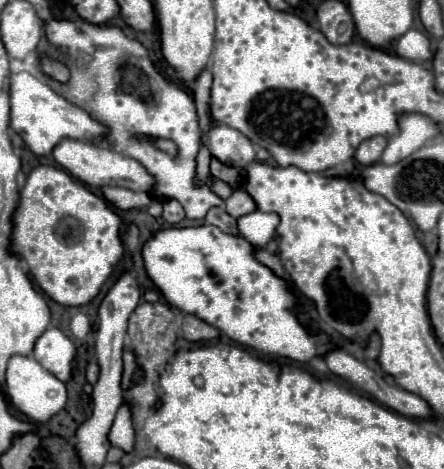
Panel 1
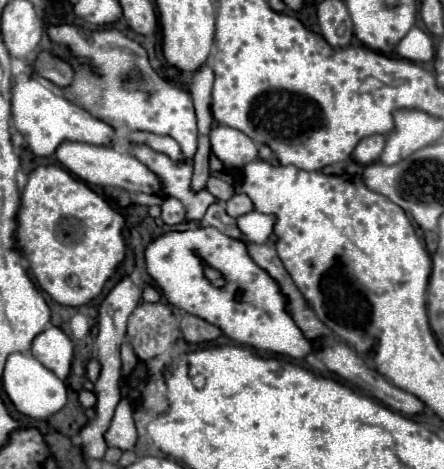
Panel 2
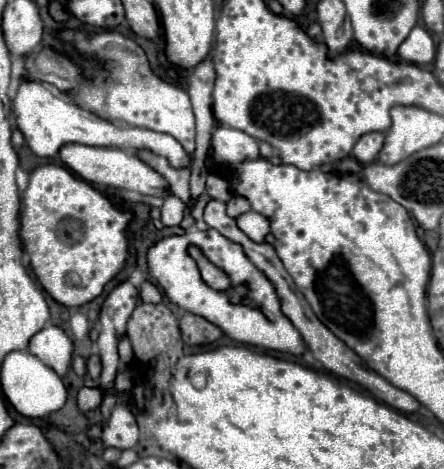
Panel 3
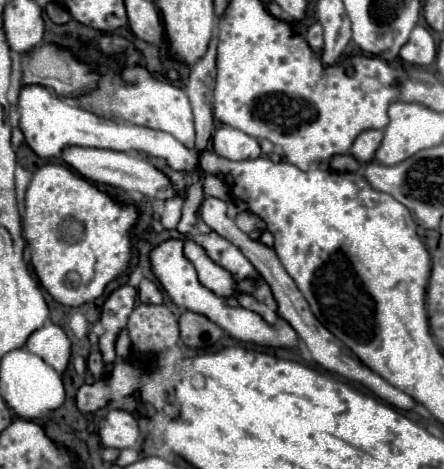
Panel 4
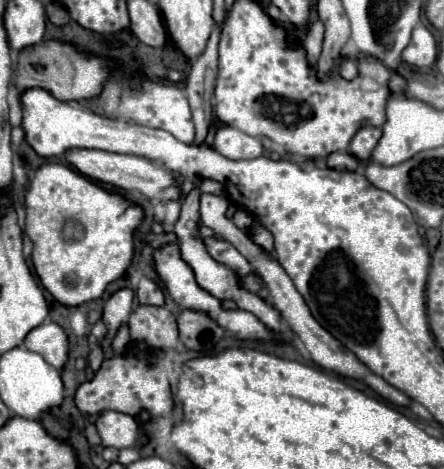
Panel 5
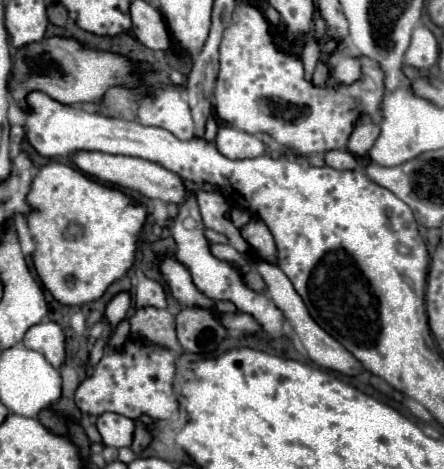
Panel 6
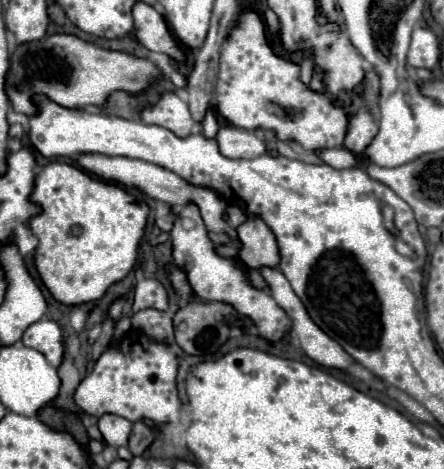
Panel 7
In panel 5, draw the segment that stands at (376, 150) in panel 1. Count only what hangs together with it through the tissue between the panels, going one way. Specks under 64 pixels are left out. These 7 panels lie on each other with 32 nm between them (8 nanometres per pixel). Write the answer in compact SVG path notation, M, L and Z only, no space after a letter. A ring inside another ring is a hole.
M370 124L358 128L358 132L354 134L354 138L350 140L350 146L348 146L350 154L360 158L360 160L368 160L370 154L372 154L372 148L376 146L380 136L382 136L382 130L374 128Z

